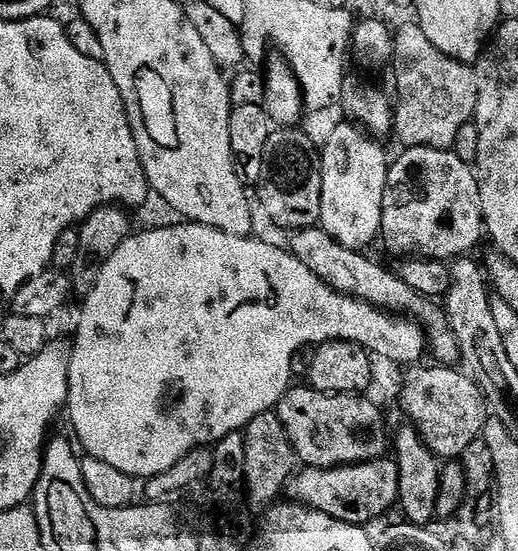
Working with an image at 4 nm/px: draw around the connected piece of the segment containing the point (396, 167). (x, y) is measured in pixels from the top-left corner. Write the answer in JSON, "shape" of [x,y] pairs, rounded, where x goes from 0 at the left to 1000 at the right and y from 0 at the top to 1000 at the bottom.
{"shape":[[[784,269],[778,283],[755,296],[753,314],[749,316],[749,330],[741,345],[741,374],[737,376],[737,419],[736,434],[745,434],[745,443],[761,457],[770,457],[776,468],[820,468],[824,472],[851,472],[855,475],[875,474],[878,468],[898,466],[902,461],[913,459],[911,454],[929,439],[931,428],[934,436],[934,363],[927,339],[925,321],[919,318],[917,307],[905,298],[890,292],[875,272],[859,269]]]}

